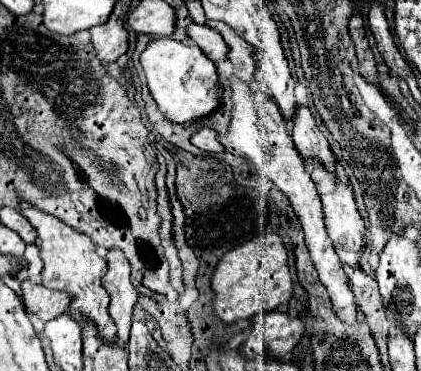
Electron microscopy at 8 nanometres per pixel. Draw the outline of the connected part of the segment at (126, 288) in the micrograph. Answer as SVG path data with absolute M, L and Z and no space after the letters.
M109 250L105 260L107 260L107 274L103 276L103 286L111 294L109 314L117 326L119 344L125 346L129 340L131 310L137 302L137 290L129 282L131 268L121 250Z

